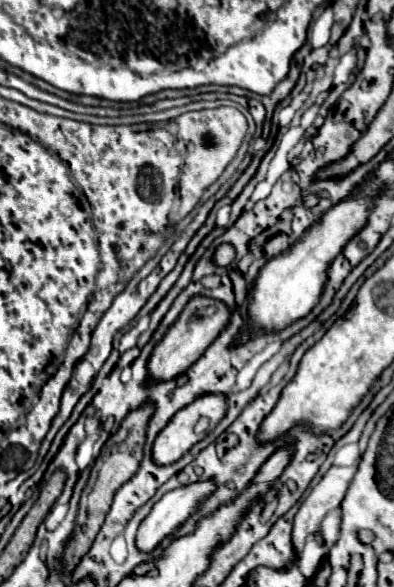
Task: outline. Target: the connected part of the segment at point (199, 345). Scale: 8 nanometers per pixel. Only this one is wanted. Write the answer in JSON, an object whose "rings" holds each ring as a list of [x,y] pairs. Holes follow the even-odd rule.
{"rings":[[[194,296],[186,308],[182,310],[182,314],[178,316],[178,320],[168,328],[166,336],[156,344],[156,348],[152,350],[150,358],[148,358],[148,382],[150,384],[158,384],[158,382],[168,382],[172,380],[172,376],[180,376],[180,372],[184,372],[184,368],[190,368],[198,358],[200,352],[204,352],[204,348],[208,348],[208,344],[220,334],[220,330],[228,324],[230,318],[230,310],[226,304],[222,304],[220,300],[206,298],[206,296]],[[212,306],[214,312],[210,316],[200,316],[196,322],[192,322],[192,314],[198,312],[200,308]]]}

